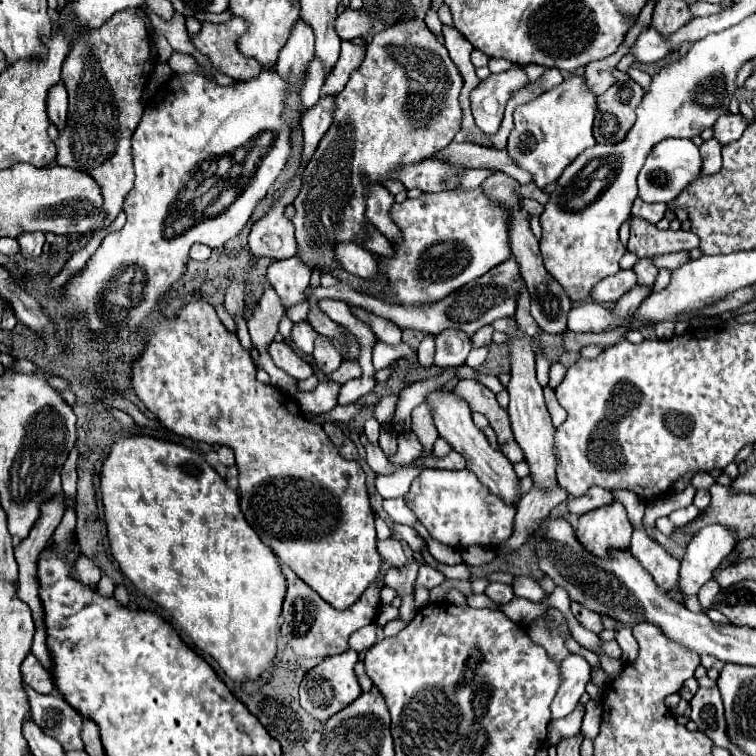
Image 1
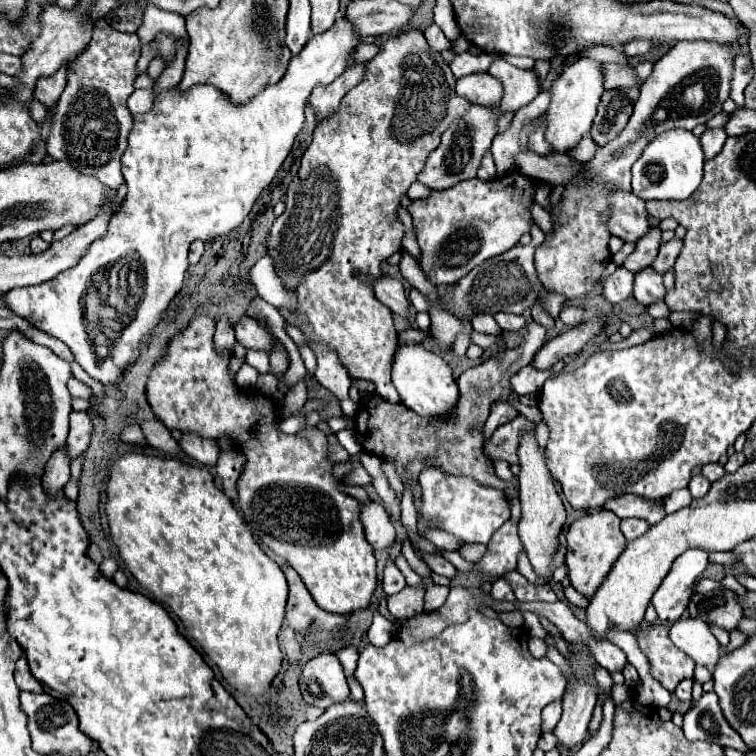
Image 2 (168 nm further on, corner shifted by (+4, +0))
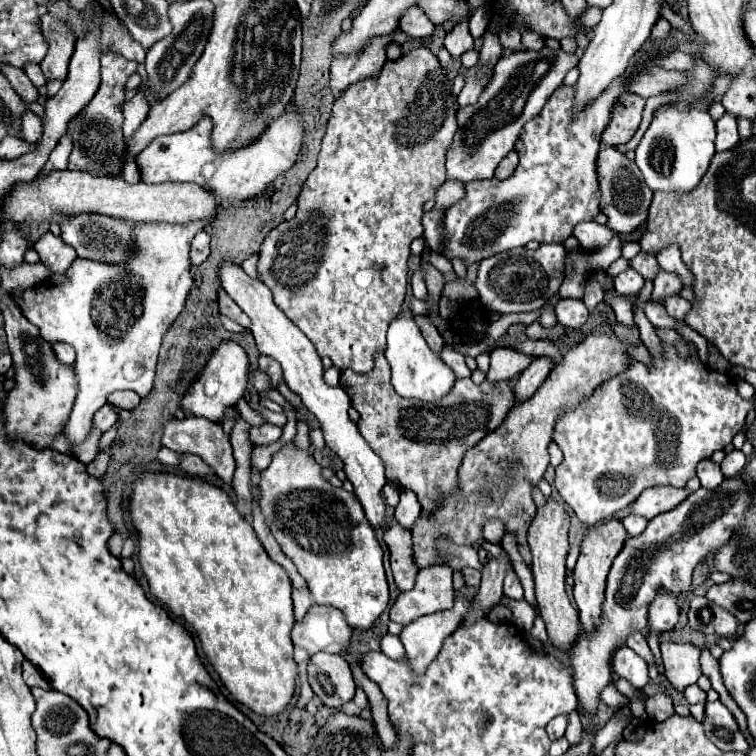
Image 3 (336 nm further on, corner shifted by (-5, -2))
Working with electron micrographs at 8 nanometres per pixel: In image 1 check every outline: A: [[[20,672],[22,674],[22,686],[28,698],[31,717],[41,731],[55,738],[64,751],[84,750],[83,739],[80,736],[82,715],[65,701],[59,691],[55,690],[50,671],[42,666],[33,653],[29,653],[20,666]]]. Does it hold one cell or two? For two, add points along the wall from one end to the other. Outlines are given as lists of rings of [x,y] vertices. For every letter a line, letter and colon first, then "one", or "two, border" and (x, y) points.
A: two, border (23, 683), (41, 693), (48, 693), (52, 689), (54, 690)

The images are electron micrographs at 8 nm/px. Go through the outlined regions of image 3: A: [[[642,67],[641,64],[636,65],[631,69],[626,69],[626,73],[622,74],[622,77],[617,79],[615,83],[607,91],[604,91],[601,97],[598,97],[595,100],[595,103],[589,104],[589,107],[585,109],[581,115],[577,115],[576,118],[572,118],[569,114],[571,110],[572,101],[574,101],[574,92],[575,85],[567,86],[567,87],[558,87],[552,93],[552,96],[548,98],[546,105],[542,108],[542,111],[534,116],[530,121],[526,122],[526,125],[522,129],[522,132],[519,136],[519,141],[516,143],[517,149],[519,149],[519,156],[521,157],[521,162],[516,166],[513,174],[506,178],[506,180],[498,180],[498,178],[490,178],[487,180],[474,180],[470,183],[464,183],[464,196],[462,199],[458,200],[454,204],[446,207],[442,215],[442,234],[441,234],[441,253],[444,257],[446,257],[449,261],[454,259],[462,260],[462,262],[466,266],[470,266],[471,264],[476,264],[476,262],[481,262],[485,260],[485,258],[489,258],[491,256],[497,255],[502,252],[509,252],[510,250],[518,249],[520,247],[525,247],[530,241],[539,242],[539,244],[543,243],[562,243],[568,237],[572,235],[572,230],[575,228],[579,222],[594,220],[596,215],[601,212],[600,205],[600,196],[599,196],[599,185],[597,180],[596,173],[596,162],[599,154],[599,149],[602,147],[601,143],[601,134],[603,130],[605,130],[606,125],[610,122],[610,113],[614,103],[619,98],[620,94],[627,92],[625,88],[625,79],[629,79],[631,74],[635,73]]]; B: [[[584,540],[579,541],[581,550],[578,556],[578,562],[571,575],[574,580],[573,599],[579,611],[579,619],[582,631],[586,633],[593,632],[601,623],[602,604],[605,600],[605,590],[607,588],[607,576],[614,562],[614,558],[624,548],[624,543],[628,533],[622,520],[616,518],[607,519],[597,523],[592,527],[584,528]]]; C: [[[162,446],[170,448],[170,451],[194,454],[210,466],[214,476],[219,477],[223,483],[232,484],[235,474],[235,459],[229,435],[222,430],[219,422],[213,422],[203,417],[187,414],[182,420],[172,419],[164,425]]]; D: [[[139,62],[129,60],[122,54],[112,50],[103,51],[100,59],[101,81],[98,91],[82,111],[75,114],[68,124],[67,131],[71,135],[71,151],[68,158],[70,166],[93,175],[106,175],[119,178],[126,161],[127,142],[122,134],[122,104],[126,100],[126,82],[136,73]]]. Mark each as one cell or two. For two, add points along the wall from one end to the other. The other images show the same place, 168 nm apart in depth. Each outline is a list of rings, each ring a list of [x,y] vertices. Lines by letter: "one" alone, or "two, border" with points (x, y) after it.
A: one
B: one
C: one
D: one

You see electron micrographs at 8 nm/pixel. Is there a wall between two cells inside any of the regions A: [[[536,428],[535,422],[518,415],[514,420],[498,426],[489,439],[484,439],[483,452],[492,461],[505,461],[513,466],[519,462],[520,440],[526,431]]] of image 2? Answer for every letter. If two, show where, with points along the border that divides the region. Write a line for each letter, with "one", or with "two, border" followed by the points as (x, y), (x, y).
A: one

